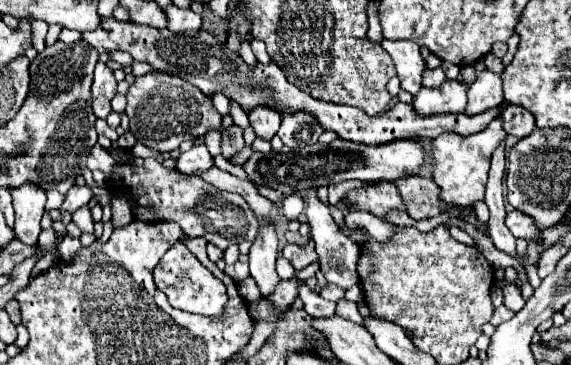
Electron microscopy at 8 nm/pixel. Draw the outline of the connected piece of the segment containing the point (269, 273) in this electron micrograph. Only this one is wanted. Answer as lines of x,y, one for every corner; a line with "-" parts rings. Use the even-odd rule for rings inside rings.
261,219
259,233
249,249
249,269
263,297
271,295
273,287
277,287
279,283
279,275
275,273
275,259
277,259
275,225
269,219

